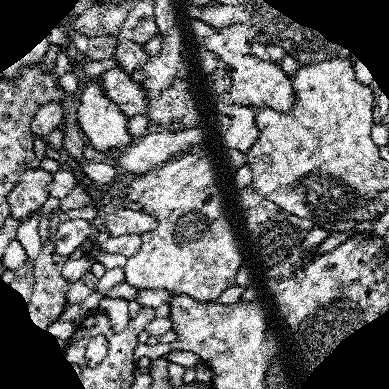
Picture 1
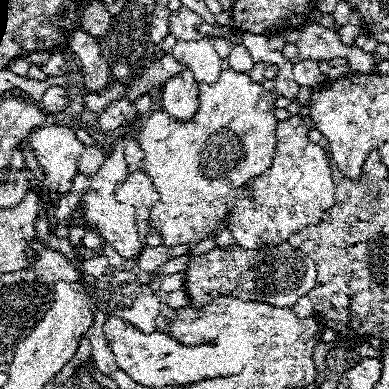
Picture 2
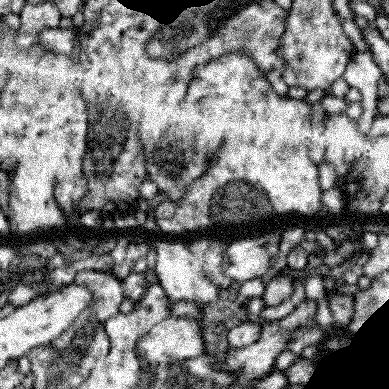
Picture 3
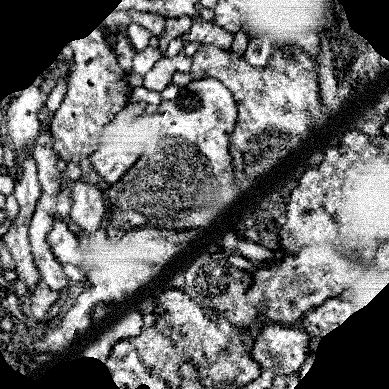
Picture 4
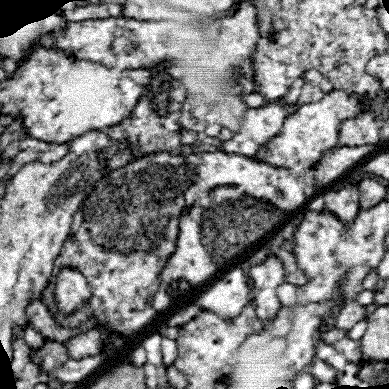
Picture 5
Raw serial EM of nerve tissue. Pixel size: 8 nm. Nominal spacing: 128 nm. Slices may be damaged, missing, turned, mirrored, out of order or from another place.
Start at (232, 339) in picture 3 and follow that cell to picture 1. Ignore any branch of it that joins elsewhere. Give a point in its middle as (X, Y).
(48, 116)

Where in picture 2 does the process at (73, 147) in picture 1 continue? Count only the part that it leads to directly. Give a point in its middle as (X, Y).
(159, 71)

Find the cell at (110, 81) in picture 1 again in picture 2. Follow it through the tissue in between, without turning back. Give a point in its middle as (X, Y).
(88, 163)

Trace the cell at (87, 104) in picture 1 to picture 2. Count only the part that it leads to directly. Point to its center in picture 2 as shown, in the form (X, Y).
(54, 148)

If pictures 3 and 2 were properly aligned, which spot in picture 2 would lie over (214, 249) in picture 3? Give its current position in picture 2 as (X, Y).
(119, 181)

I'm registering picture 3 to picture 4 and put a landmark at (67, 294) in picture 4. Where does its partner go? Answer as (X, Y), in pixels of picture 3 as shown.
(225, 327)

